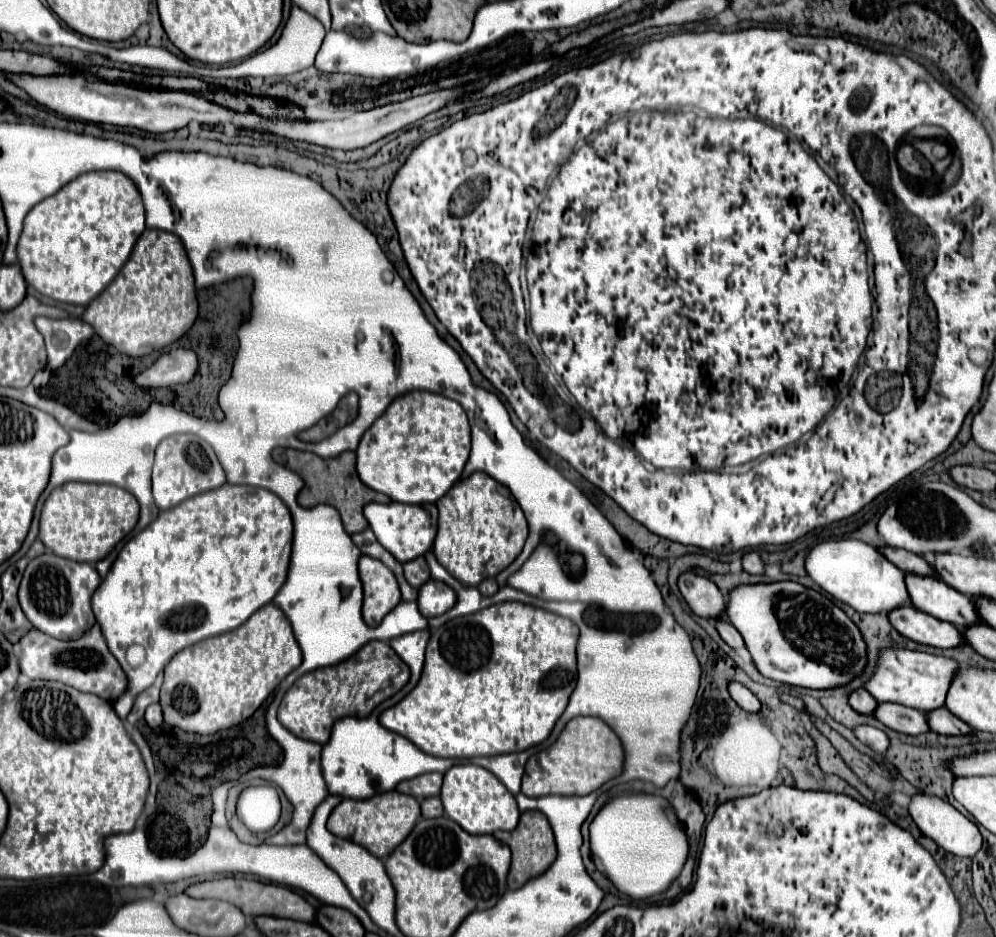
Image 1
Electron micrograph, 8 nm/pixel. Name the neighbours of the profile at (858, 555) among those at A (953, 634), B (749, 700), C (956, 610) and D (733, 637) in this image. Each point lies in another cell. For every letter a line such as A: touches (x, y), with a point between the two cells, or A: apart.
A: touches (898, 607)
B: apart
C: touches (907, 589)
D: apart

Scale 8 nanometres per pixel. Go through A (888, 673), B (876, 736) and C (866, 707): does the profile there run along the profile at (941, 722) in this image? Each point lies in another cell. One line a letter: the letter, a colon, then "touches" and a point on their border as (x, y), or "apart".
A: touches (935, 709)
B: apart
C: apart

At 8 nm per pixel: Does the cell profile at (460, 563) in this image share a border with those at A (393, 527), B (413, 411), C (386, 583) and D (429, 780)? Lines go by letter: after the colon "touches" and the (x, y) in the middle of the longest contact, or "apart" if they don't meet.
A: touches (437, 526)
B: touches (448, 491)
C: apart
D: apart

